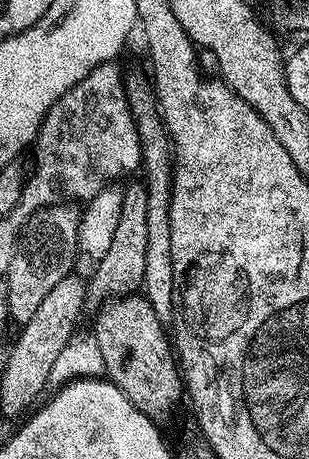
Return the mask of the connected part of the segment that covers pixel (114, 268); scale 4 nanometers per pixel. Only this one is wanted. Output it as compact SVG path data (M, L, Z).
M139 180L123 190L121 216L117 220L117 230L113 232L109 252L105 252L103 259L94 267L95 275L89 278L89 294L92 299L110 300L116 296L134 294L142 287L145 276L146 244L148 243L146 192L146 185Z

